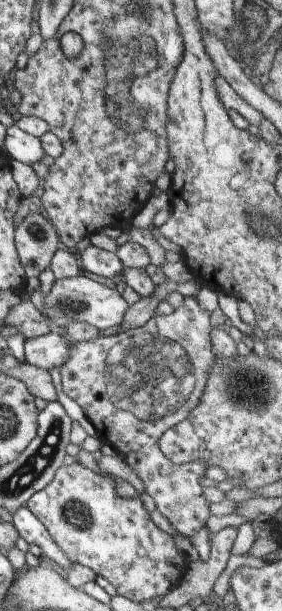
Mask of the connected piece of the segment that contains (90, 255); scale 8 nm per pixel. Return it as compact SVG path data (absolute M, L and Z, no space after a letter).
M88 244L79 253L79 261L81 261L79 266L81 269L85 269L97 277L105 277L105 279L119 276L123 269L122 263L113 252L102 250L92 244Z

